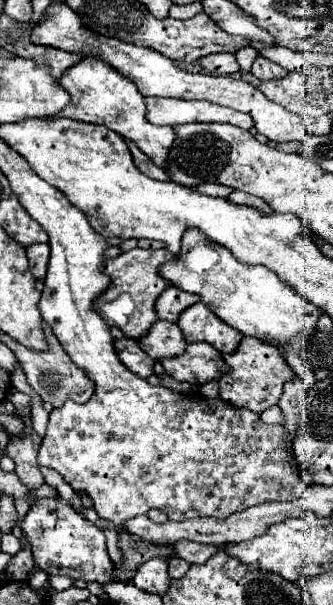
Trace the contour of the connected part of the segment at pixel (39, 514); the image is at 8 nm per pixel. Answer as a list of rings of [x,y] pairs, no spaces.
[[[61,497],[41,499],[37,507],[29,507],[21,521],[21,531],[31,545],[33,561],[47,575],[65,575],[73,581],[97,581],[109,583],[113,575],[113,561],[107,555],[105,535],[93,523],[89,523],[71,503]]]

